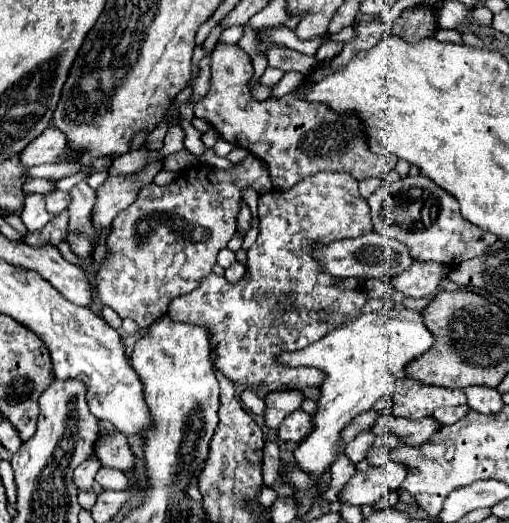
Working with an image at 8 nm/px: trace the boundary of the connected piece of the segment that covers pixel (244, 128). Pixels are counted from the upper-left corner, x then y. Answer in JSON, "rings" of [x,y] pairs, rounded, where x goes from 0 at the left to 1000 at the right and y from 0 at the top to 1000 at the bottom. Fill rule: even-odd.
{"rings":[[[695,71],[684,86],[676,86],[672,101],[664,101],[652,117],[625,120],[601,147],[601,159],[554,189],[503,193],[487,170],[487,157],[499,140],[495,113],[468,86],[428,82],[417,101],[413,174],[385,197],[381,220],[417,235],[417,243],[448,273],[472,277],[491,289],[491,296],[519,308],[527,315],[538,365],[562,365],[589,342],[648,323],[680,327],[703,346],[743,338],[747,331],[774,323],[782,300],[739,296],[727,289],[715,231],[699,216],[664,216],[640,205],[640,197],[609,197],[597,189],[609,163],[648,140],[668,136],[692,113],[699,90],[707,86]]]}

